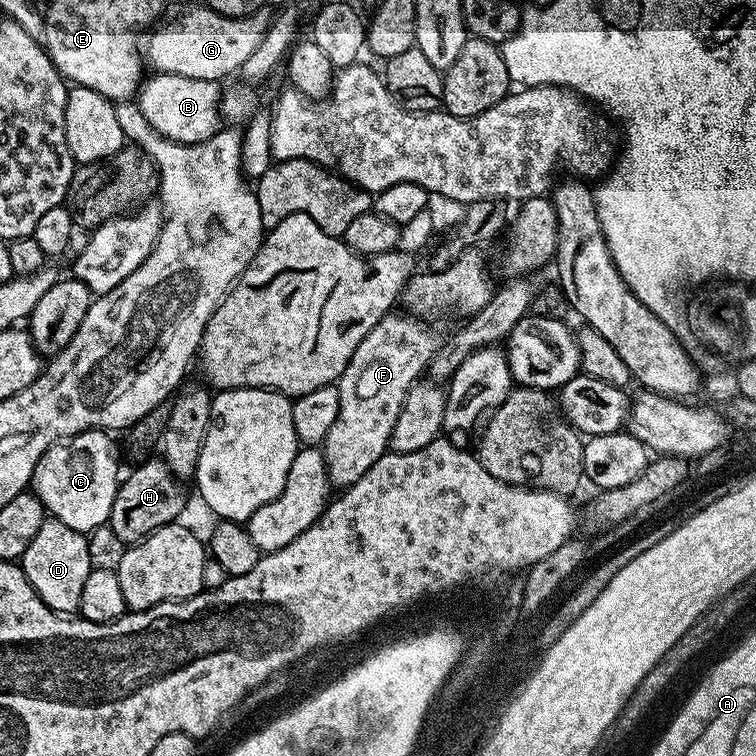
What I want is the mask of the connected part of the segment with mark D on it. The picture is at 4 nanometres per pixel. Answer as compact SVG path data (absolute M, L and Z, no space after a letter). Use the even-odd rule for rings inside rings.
M46 518L26 546L26 554L18 563L24 569L30 586L34 586L36 596L50 606L50 610L61 614L76 614L80 611L82 589L86 586L86 578L90 578L94 567L92 552L88 549L89 537L78 530L70 530L66 522L55 518Z

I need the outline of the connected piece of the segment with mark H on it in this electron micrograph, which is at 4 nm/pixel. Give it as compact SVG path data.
M163 459L148 460L121 479L116 490L114 506L110 510L107 527L121 540L121 545L131 546L145 540L154 530L173 523L184 508L184 492L181 481L164 465Z

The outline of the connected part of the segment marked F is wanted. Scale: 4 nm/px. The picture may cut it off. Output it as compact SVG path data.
M411 314L396 315L383 316L378 326L358 342L358 350L354 350L346 370L340 375L338 418L334 418L334 426L330 426L330 434L326 434L322 445L328 482L333 489L354 486L354 482L389 451L402 402L418 378L423 377L420 375L423 372L425 375L440 349L441 337L436 337L423 319Z

